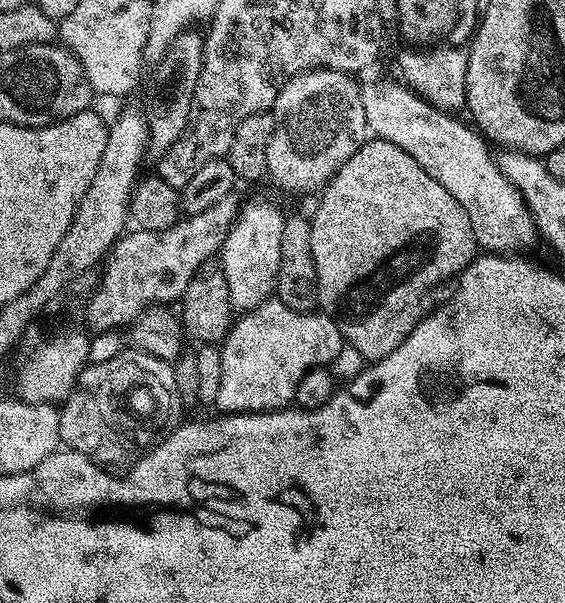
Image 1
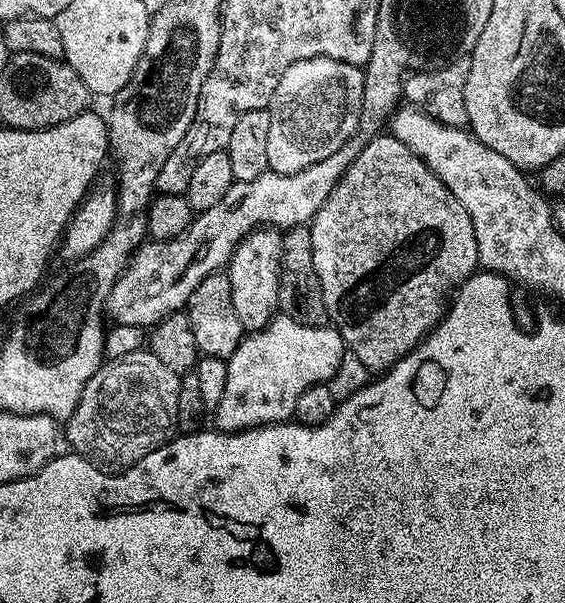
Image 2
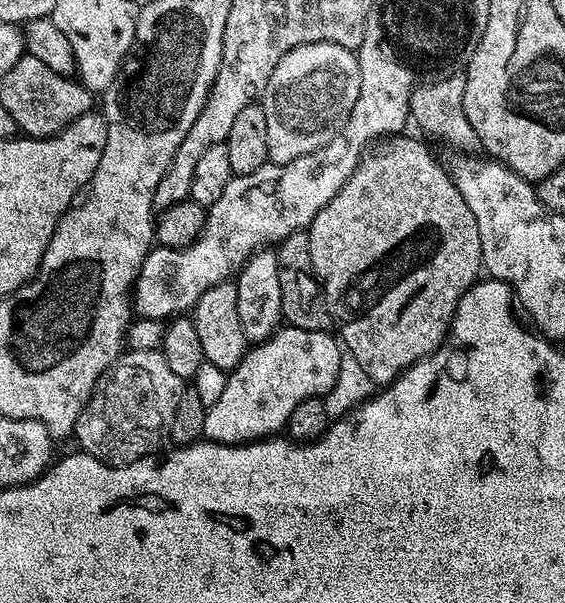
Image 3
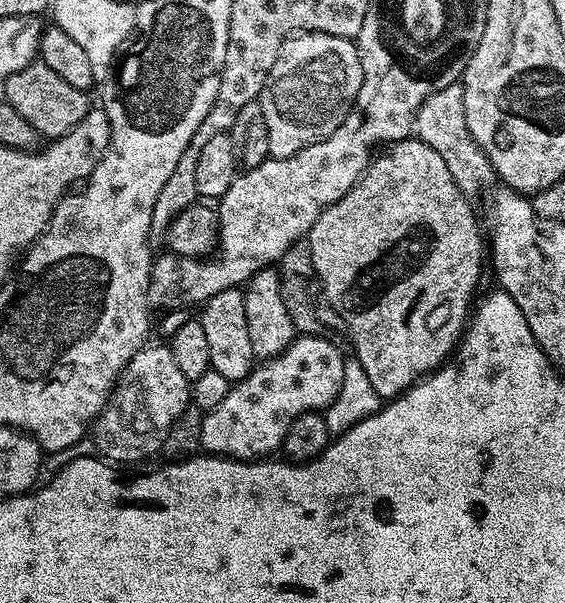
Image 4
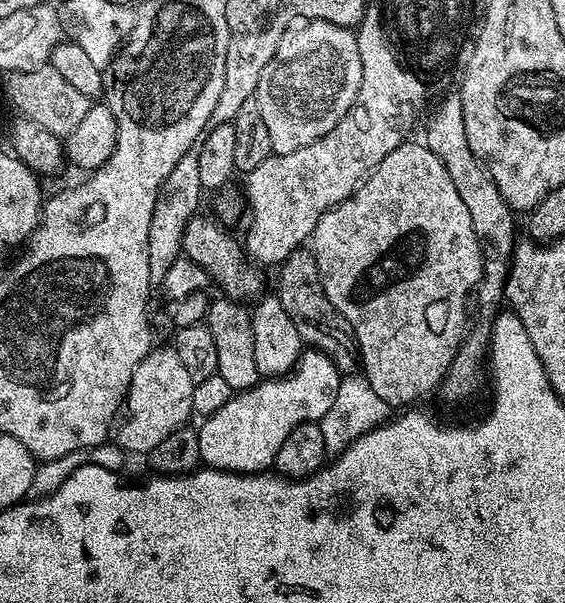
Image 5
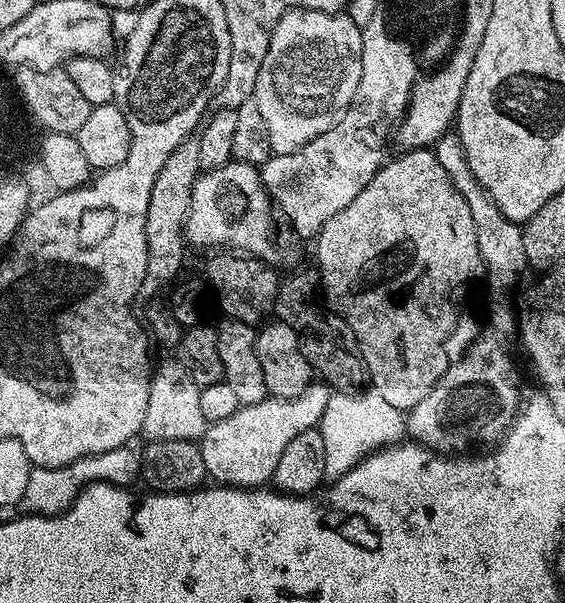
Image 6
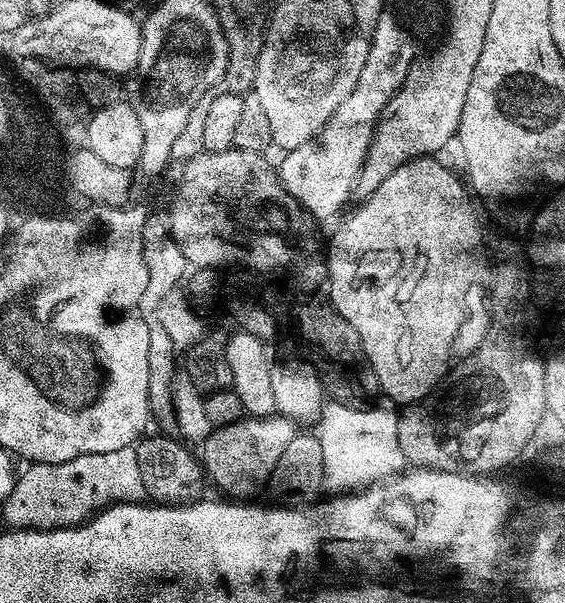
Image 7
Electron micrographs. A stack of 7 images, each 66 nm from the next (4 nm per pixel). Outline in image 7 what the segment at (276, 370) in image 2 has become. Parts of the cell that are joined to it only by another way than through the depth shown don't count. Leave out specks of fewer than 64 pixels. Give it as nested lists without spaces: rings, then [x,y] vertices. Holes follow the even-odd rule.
[[[282,415],[254,416],[234,422],[230,426],[222,426],[211,432],[202,445],[202,463],[209,481],[212,480],[221,488],[228,498],[252,498],[256,491],[263,489],[268,483],[270,474],[274,474],[274,466],[282,450],[286,450],[286,442],[294,438],[298,426],[293,420]]]

